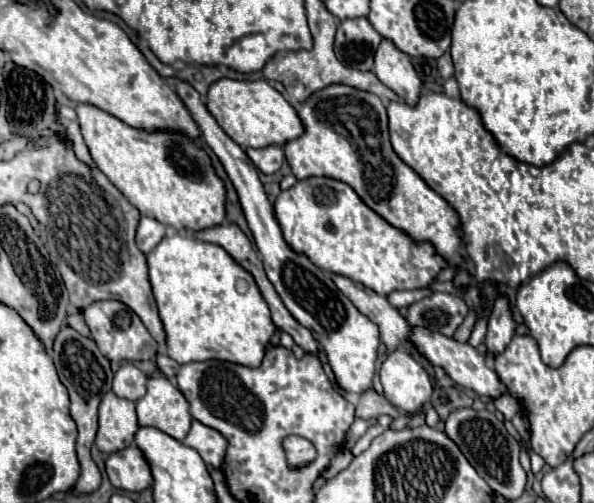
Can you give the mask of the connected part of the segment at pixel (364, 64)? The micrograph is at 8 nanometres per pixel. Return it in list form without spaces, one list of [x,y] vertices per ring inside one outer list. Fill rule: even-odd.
[[[343,19],[335,35],[335,55],[337,59],[359,71],[373,69],[373,55],[383,37],[371,27],[371,23],[361,19]]]

